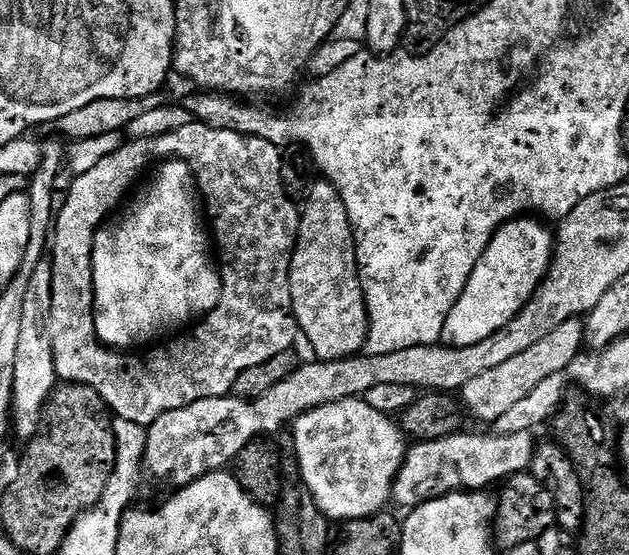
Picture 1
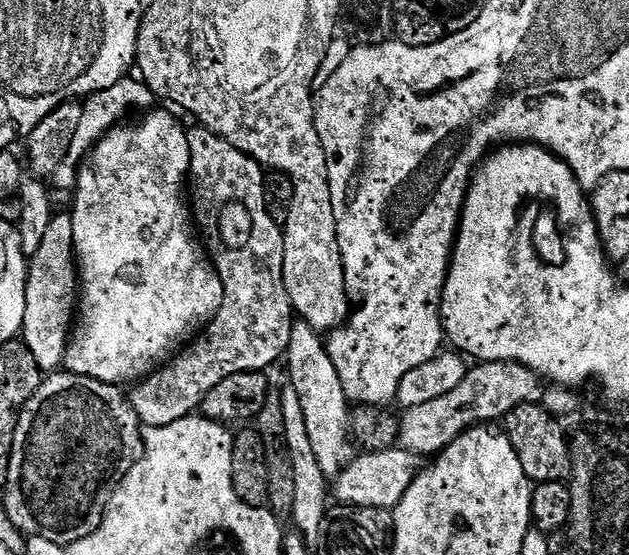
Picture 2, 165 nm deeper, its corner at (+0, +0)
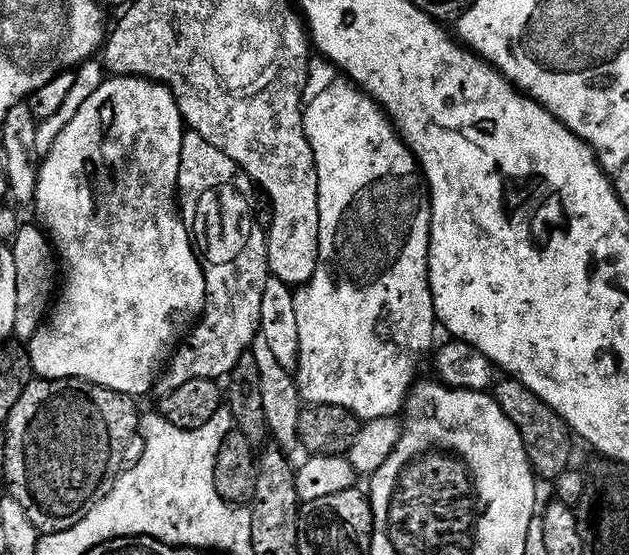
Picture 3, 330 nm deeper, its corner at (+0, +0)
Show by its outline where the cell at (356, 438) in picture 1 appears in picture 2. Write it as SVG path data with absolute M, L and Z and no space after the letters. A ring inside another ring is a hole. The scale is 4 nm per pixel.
M303 322L293 323L288 342L286 361L290 387L298 394L302 404L302 415L306 418L306 434L310 436L310 446L314 448L314 458L324 471L325 477L335 478L354 458L354 441L348 431L350 401L342 390L338 370L328 356L328 350L321 333L315 332Z

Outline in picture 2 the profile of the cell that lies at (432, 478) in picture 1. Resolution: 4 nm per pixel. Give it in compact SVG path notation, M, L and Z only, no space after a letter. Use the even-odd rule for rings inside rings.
M399 446L387 448L381 452L364 452L353 458L335 476L330 484L330 492L341 504L353 504L356 508L392 510L404 497L421 467L421 457L415 456L414 453L407 452L405 448Z

